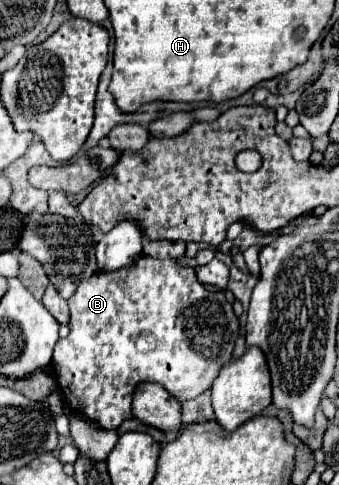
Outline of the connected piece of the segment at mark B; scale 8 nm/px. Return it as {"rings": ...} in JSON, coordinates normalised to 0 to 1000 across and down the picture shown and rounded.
{"rings":[[[422,526],[404,542],[351,559],[286,559],[227,592],[198,625],[209,641],[204,691],[162,711],[156,761],[198,835],[304,885],[345,885],[369,864],[392,860],[386,827],[410,790],[475,790],[534,831],[622,802],[652,757],[681,744],[705,695],[705,658],[664,608],[652,600],[611,600],[581,579],[575,555],[534,546],[522,534]]]}

